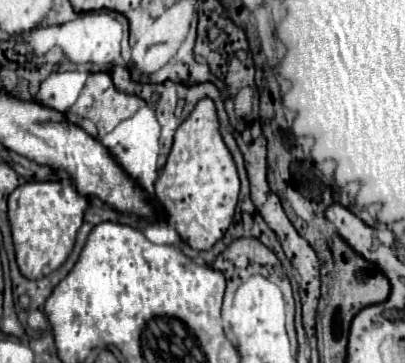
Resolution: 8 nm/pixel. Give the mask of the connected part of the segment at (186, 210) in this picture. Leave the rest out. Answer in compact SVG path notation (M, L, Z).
M204 97L174 135L172 151L156 181L156 197L166 213L166 221L178 231L182 241L186 241L192 249L206 251L212 249L212 245L222 239L230 227L238 191L238 171L220 135L214 101Z

